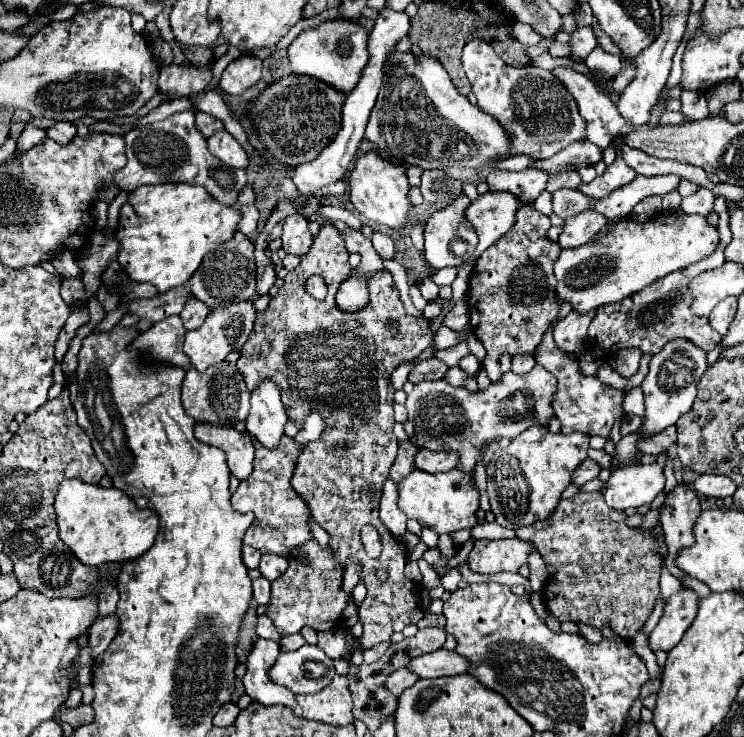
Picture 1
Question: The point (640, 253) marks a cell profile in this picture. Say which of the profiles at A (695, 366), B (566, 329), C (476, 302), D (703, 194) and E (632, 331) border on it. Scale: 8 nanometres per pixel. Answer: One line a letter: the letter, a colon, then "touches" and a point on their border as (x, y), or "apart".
A: apart
B: touches (583, 314)
C: touches (556, 278)
D: touches (692, 213)
E: touches (666, 275)

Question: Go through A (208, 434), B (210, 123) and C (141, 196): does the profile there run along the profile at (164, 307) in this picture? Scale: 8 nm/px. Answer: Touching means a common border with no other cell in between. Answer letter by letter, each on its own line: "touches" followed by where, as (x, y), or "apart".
A: apart
B: apart
C: touches (172, 287)

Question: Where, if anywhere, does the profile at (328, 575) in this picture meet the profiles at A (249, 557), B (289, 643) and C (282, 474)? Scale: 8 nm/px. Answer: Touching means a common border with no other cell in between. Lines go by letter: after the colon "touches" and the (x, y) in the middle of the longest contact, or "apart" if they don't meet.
A: apart
B: touches (291, 634)
C: touches (303, 543)

